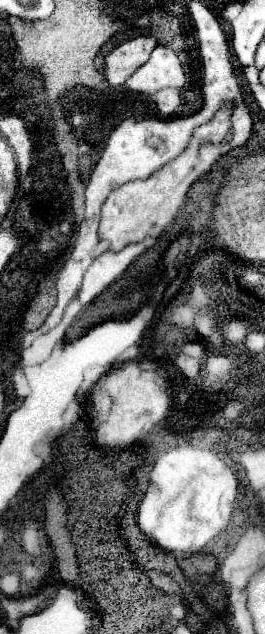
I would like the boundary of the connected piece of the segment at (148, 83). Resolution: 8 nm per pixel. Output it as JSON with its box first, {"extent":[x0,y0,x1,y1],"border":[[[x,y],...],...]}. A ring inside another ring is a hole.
{"extent":[124,46,184,94],"border":[[[156,46],[156,52],[152,52],[150,60],[126,80],[124,88],[154,94],[162,88],[182,88],[184,80],[184,68],[178,60],[178,54],[166,46]]]}

